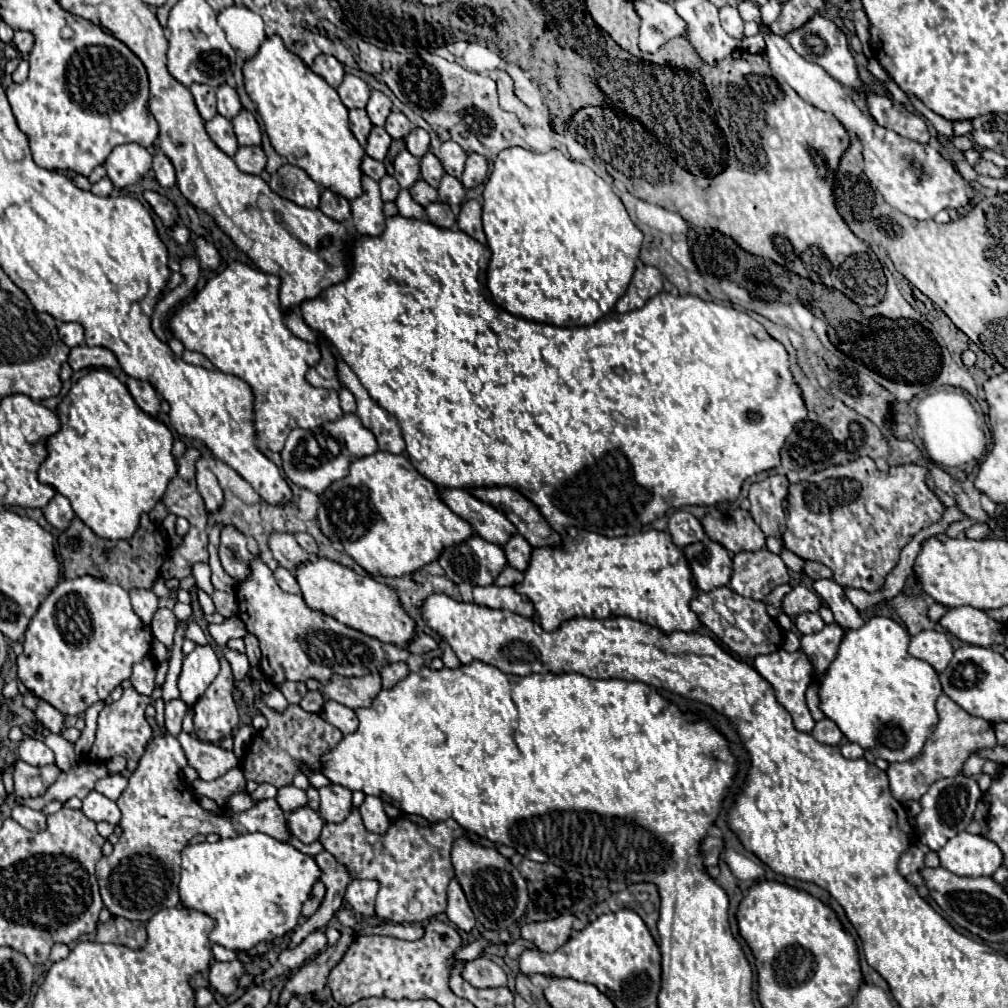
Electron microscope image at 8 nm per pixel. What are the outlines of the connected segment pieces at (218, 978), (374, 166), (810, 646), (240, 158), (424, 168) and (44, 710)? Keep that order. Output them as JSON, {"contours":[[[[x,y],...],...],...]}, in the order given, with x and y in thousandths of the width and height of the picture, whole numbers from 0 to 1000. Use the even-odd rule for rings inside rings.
{"contours":[[[[231,952],[231,954],[213,954],[209,958],[209,966],[207,966],[207,974],[209,980],[219,984],[221,988],[227,988],[233,984],[235,972],[239,970],[239,966],[243,966],[245,958],[239,952]]],[[[362,155],[358,167],[360,167],[360,171],[362,171],[366,177],[370,177],[372,181],[376,181],[376,179],[382,175],[382,165],[380,165],[380,161],[374,161],[374,159],[366,157],[366,155]]],[[[820,619],[814,627],[795,633],[795,643],[811,667],[818,667],[822,663],[822,657],[830,653],[830,641],[834,639],[836,631],[836,623],[832,623],[830,619]]],[[[239,145],[235,149],[235,153],[231,155],[231,159],[233,159],[235,167],[245,173],[259,173],[265,163],[263,151],[259,147],[251,147],[251,145]]],[[[424,151],[422,155],[420,155],[420,159],[418,159],[418,177],[426,183],[426,185],[430,185],[430,187],[436,187],[436,181],[438,181],[438,177],[439,177],[439,165],[438,165],[438,161],[428,153],[428,151]]],[[[41,694],[39,700],[37,700],[37,704],[35,704],[35,710],[53,728],[61,728],[61,724],[64,722],[64,710],[57,702],[53,702],[49,696]]]]}

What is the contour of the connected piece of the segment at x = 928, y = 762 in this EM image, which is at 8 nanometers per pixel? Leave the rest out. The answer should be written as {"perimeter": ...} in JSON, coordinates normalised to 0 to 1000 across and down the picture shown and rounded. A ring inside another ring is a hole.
{"perimeter":[[[934,688],[930,692],[930,706],[932,706],[932,718],[926,724],[926,728],[920,732],[920,736],[916,740],[916,746],[910,752],[902,754],[902,756],[882,758],[882,764],[880,764],[882,780],[884,780],[886,790],[892,796],[912,794],[918,788],[918,784],[926,776],[930,776],[932,770],[934,772],[949,770],[955,764],[955,760],[957,760],[957,756],[959,756],[959,752],[963,748],[969,748],[971,744],[987,742],[989,740],[985,718],[977,716],[975,712],[963,710],[953,700],[949,700],[939,688]]]}

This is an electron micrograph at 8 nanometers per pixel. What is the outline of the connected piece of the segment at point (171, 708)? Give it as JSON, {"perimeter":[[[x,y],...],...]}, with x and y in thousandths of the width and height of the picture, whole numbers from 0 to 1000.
{"perimeter":[[[170,694],[164,698],[164,722],[166,727],[176,730],[180,726],[180,714],[184,710],[184,696]]]}

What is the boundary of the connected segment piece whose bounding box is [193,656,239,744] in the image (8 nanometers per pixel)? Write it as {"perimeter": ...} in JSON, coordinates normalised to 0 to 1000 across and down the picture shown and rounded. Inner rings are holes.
{"perimeter":[[[219,651],[219,667],[193,696],[193,728],[197,734],[219,736],[237,718],[235,698],[231,694],[231,671],[223,651]]]}

